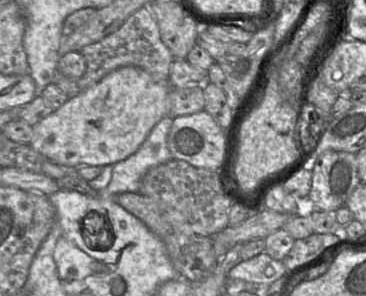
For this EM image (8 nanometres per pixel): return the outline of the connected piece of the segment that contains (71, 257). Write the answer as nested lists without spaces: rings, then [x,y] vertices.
[[[61,237],[56,244],[54,260],[60,278],[65,280],[84,280],[92,272],[93,259],[64,237]]]

